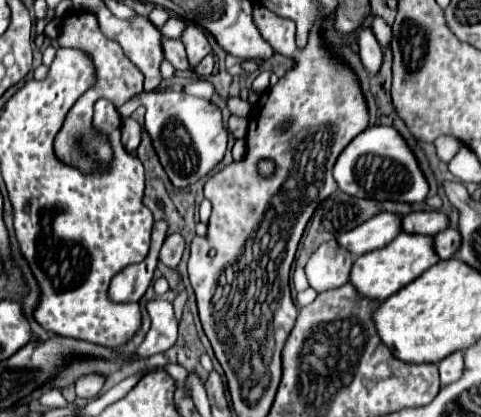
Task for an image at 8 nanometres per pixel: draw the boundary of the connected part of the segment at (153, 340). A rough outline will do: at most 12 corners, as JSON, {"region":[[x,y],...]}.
{"region":[[152,300],[146,310],[156,322],[138,346],[148,358],[176,342],[178,322],[170,302]]}

